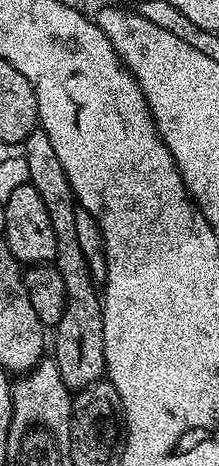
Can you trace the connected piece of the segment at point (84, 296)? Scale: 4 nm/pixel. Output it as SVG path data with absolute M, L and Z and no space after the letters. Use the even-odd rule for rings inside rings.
M36 128L25 140L25 160L30 173L29 185L40 192L48 214L52 216L52 228L56 231L56 248L58 256L56 265L60 276L64 276L66 285L66 307L64 316L59 320L56 333L53 335L52 358L58 364L58 371L64 384L72 392L86 389L94 382L103 381L106 374L106 357L104 356L104 316L102 315L103 295L96 287L96 280L90 274L84 251L80 248L80 236L76 236L76 212L80 202L74 195L68 172L52 148L51 138L45 130ZM55 342L55 346L54 346ZM54 350L54 354L53 354Z

